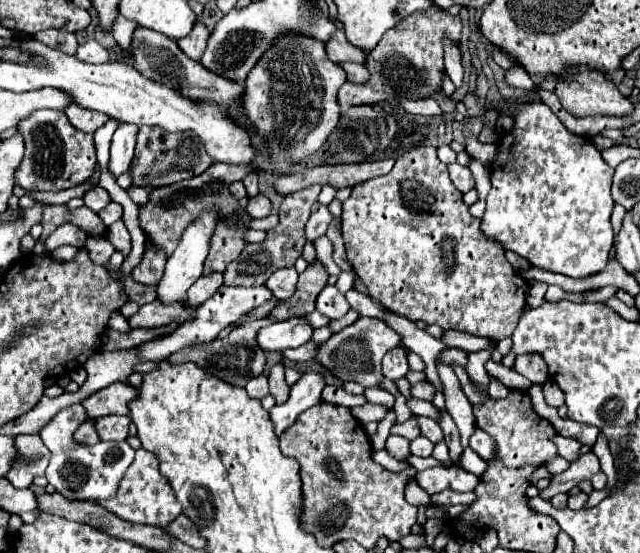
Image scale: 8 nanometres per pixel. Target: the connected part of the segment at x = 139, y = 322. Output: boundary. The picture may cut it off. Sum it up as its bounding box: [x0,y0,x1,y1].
[128,302,194,328]

